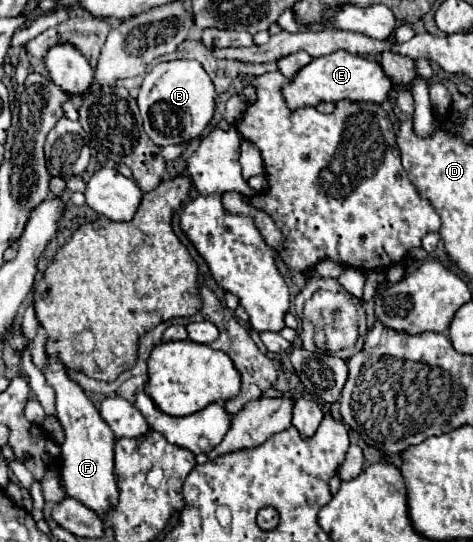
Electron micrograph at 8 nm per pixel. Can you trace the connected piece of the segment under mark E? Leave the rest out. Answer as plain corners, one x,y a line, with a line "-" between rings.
336,51
324,57
314,59
310,65
302,67
298,75
290,81
290,85
284,87
284,97
290,109
306,107
306,105
318,105
320,101
336,103
340,99
352,99
352,101
372,101
372,103
384,103
392,95
392,81
384,73
382,65
370,57
352,55
348,51

